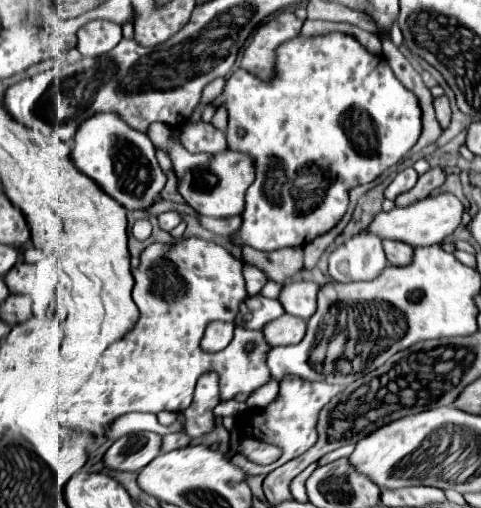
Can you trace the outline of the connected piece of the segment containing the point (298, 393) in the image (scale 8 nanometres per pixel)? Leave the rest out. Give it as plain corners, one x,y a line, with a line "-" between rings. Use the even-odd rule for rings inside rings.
284,376
278,386
280,386
280,390
278,390
278,396
276,396
276,400
272,404
268,404
260,412
248,412
248,414
236,416
236,430
240,432
240,436
264,440
264,442
276,444
276,446
280,446
284,450
282,458
278,462
270,464
270,466
250,464
250,460
244,454
236,454
232,458
232,462
236,466
244,468
246,474
270,474
274,468
298,458
308,448
312,448
316,444
316,438
318,438
318,434
316,434
318,412
322,410
322,406
326,406
326,402
330,402
332,396
342,392
340,386
326,384
326,382
306,382
306,380
298,378
298,376

